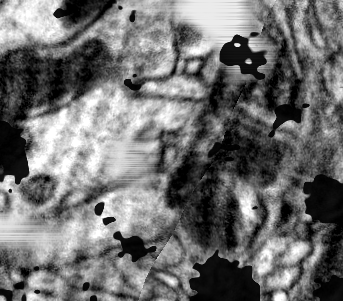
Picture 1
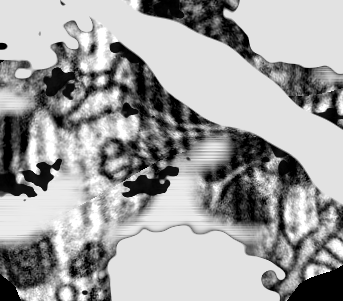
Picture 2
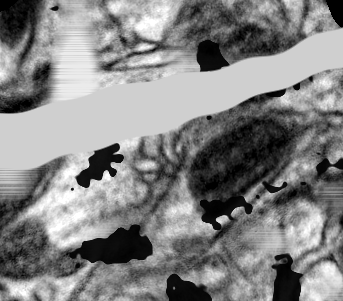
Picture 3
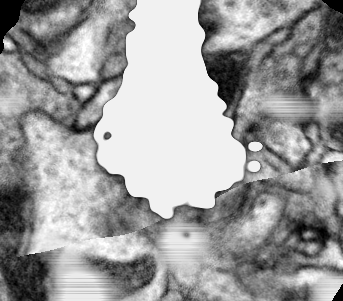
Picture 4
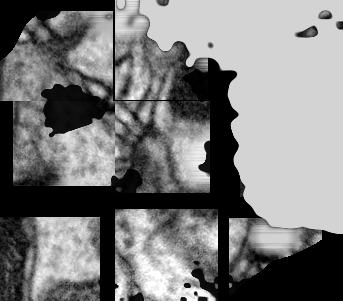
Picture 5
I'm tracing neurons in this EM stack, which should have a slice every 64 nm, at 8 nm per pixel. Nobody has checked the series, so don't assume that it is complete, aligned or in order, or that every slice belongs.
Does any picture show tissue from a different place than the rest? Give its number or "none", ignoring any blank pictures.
none

